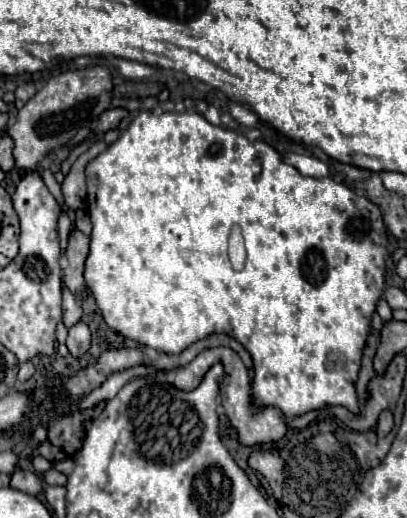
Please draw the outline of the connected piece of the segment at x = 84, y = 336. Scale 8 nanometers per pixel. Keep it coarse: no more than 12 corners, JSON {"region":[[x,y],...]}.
{"region":[[84,322],[68,330],[66,346],[74,358],[90,348],[90,330]]}

